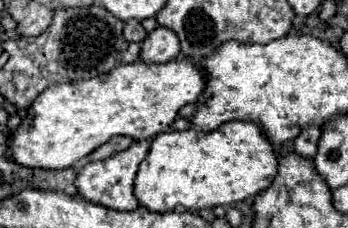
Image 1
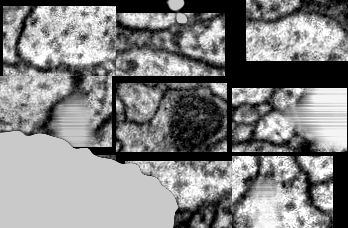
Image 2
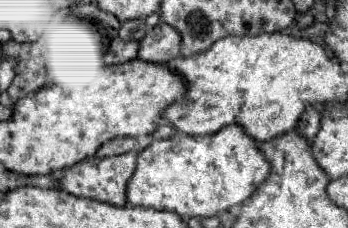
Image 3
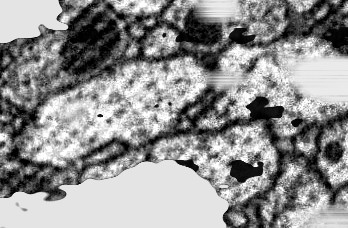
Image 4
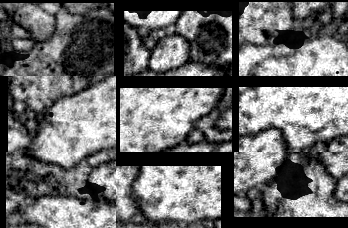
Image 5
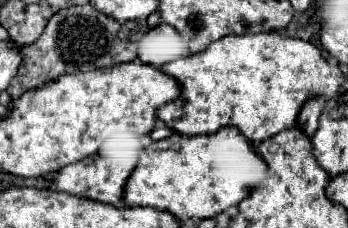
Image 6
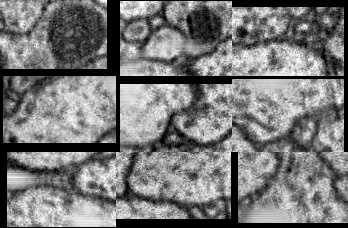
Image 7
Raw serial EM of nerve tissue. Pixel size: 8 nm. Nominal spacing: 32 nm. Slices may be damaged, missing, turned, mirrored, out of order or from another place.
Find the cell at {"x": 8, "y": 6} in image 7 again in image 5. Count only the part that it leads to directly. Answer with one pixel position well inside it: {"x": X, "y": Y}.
{"x": 40, "y": 26}

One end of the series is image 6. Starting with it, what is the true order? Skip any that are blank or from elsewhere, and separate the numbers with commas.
6, 3, 7, 2, 1, 4, 5

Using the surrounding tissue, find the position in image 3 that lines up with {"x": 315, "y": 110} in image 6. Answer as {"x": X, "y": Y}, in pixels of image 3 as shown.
{"x": 315, "y": 110}

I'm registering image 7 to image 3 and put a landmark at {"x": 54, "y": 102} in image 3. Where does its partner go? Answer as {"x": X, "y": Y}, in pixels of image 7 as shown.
{"x": 57, "y": 92}

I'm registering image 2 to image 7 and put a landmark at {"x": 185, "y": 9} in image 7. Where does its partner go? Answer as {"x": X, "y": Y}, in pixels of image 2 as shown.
{"x": 292, "y": 96}

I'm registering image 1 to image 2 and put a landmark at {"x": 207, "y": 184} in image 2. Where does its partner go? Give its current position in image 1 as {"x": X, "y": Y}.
{"x": 314, "y": 101}

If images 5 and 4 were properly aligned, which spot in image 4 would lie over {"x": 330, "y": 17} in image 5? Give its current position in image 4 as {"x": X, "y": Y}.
{"x": 323, "y": 17}

